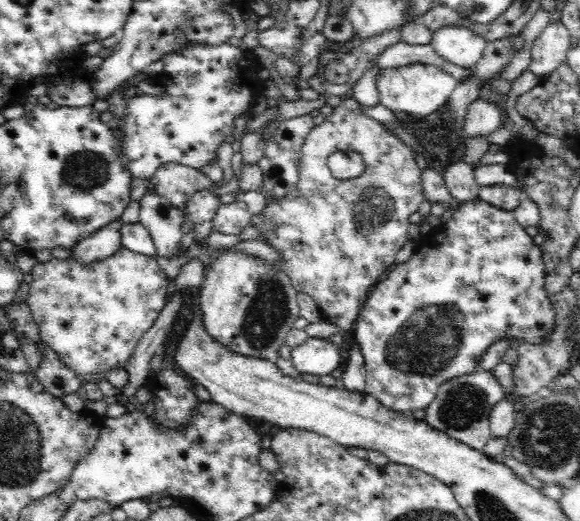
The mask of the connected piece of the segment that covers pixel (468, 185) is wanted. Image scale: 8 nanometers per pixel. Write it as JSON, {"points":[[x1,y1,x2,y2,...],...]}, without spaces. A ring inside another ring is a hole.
{"points":[[463,159,453,161,445,167,442,179,456,202,465,203,465,201,480,199,478,196,480,186,475,182,474,169,475,167,465,163]]}

